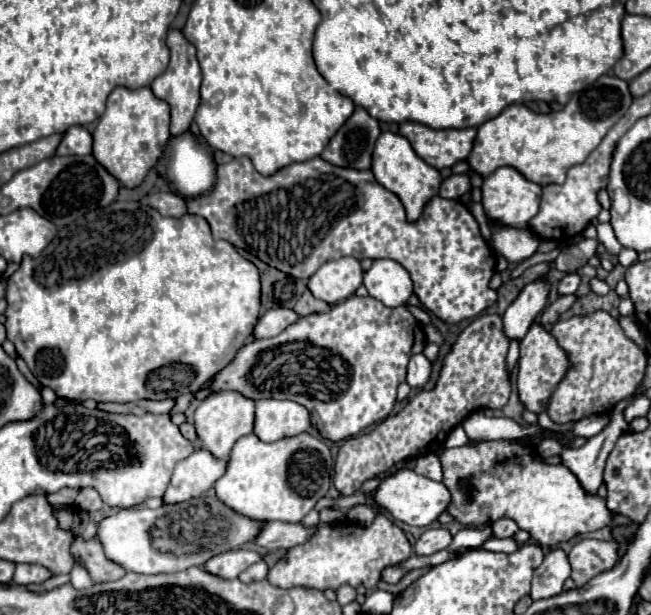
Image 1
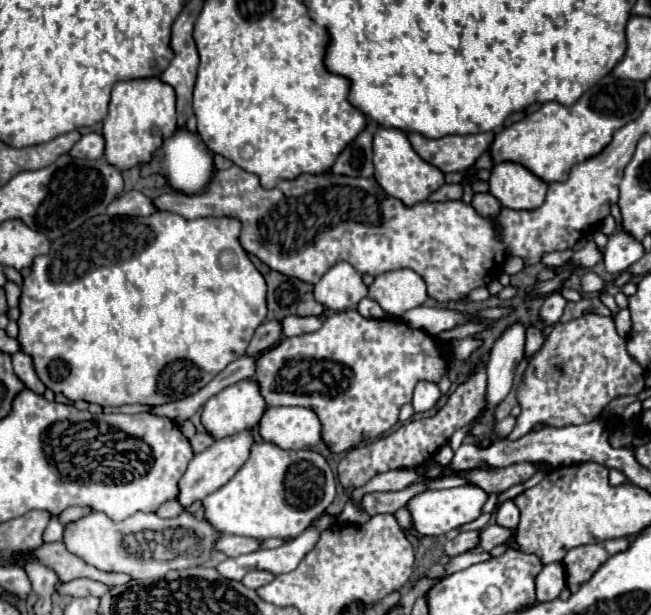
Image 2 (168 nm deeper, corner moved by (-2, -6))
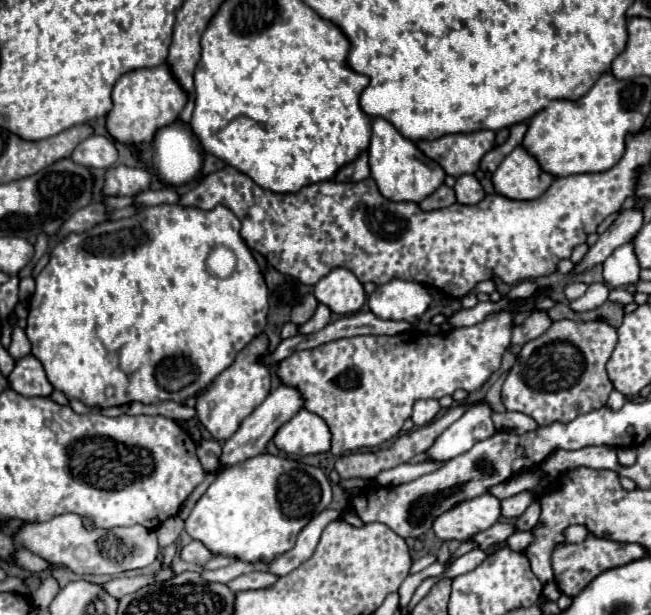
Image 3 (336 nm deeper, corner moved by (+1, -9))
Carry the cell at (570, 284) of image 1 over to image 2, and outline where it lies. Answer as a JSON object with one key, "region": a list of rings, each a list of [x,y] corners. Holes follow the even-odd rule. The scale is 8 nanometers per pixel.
{"region":[[[553,293],[551,297],[547,297],[539,309],[539,319],[545,323],[545,325],[555,325],[559,321],[559,317],[563,315],[563,309],[565,309],[565,299],[559,295],[559,293]]]}

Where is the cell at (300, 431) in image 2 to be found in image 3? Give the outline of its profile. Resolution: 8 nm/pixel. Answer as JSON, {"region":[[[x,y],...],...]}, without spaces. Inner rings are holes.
{"region":[[[308,410],[296,412],[274,434],[274,444],[288,456],[308,456],[330,450],[330,430],[326,422]]]}

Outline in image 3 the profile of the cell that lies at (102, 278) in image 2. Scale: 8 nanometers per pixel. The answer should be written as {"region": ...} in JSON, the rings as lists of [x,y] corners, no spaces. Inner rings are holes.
{"region":[[[160,204],[160,206],[144,208],[144,212],[130,216],[130,218],[102,222],[102,224],[90,228],[88,232],[80,232],[80,234],[72,232],[72,236],[66,236],[62,242],[58,242],[50,252],[50,262],[36,276],[36,290],[34,290],[34,294],[30,298],[30,306],[28,306],[26,336],[32,342],[32,354],[44,366],[48,382],[56,390],[64,392],[70,400],[80,400],[90,408],[122,406],[128,402],[142,402],[142,404],[160,404],[160,402],[168,402],[168,400],[184,402],[186,398],[194,396],[198,390],[206,388],[220,372],[224,372],[232,364],[232,360],[236,360],[236,354],[264,330],[269,309],[268,297],[268,288],[264,284],[260,268],[240,238],[240,220],[236,218],[236,214],[232,210],[228,210],[224,206],[216,206],[214,210],[202,212],[202,210],[184,208],[178,204]],[[220,244],[232,248],[238,258],[238,268],[226,280],[216,278],[216,276],[208,274],[208,270],[206,270],[206,258],[208,258],[210,250]]]}

